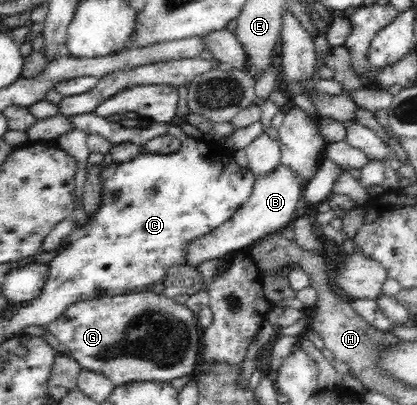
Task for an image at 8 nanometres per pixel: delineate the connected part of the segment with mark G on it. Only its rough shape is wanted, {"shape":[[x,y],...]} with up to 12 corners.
{"shape":[[144,285],[46,326],[114,386],[196,371],[190,308]]}

